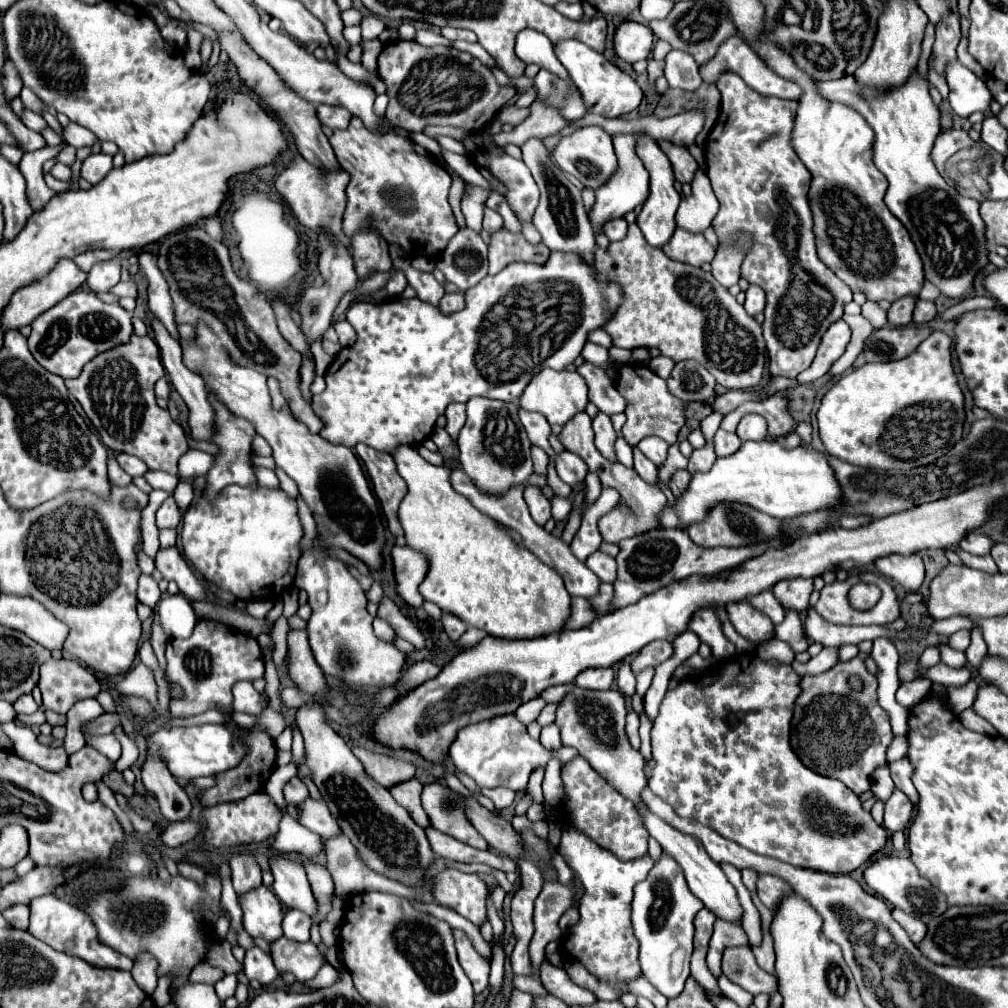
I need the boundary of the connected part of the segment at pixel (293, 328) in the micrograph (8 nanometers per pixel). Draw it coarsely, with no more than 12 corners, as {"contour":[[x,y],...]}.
{"contour":[[272,301],[284,339],[308,357],[308,341],[282,301]]}

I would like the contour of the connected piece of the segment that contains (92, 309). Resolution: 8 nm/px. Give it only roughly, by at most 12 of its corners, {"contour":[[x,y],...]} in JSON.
{"contour":[[74,291],[32,323],[34,359],[72,379],[132,335],[132,315]]}

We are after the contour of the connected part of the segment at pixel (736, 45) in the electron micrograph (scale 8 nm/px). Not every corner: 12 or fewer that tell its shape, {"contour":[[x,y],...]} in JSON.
{"contour":[[730,37],[716,57],[700,67],[706,83],[726,69],[754,91],[800,99],[794,81],[784,79],[744,41]]}

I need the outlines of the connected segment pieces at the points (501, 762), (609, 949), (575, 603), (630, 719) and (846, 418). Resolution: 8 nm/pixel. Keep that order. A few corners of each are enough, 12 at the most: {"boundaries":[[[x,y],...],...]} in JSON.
{"boundaries":[[[514,713],[466,725],[448,755],[480,789],[524,791],[548,751]],[[572,825],[558,853],[586,889],[562,943],[614,987],[640,977],[632,889],[650,855],[620,861]],[[572,597],[564,629],[590,625],[596,619],[584,597]],[[628,707],[626,737],[634,749],[640,749],[638,715]],[[946,333],[840,377],[826,455],[914,469],[960,441]]]}

